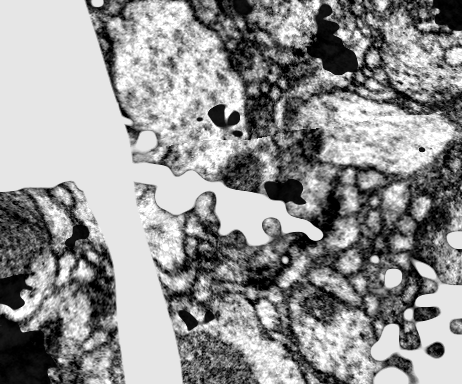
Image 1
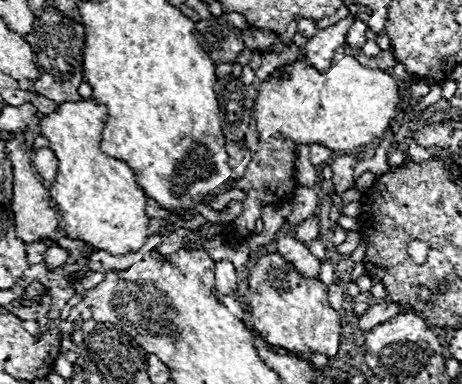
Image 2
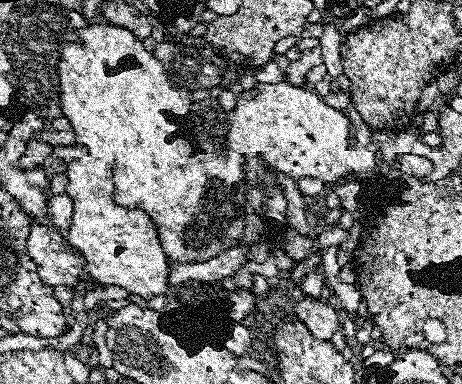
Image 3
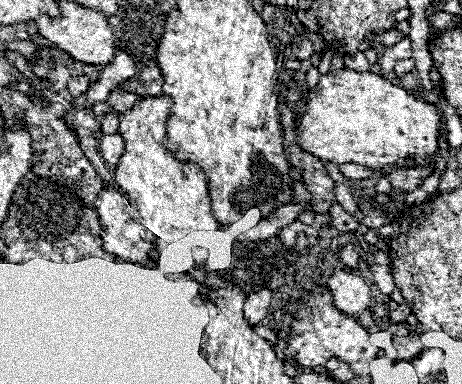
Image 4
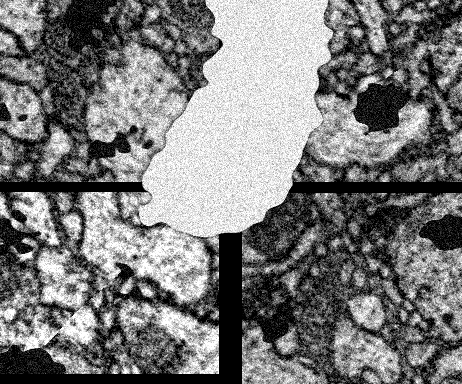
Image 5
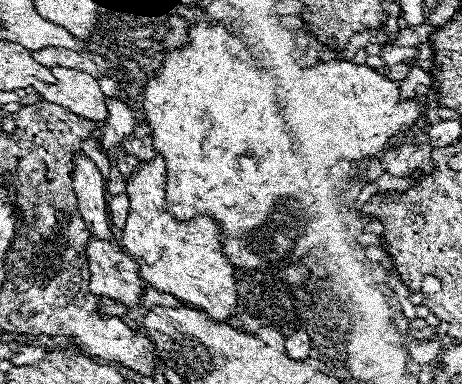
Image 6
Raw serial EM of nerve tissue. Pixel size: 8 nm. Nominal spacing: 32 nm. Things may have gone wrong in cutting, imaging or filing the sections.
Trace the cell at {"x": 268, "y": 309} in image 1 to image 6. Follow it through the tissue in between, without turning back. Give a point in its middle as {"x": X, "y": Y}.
{"x": 298, "y": 346}

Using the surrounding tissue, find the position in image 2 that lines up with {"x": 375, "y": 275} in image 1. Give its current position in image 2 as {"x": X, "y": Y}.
{"x": 331, "y": 238}

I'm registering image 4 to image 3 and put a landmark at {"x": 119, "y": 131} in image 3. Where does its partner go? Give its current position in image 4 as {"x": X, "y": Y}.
{"x": 210, "y": 85}

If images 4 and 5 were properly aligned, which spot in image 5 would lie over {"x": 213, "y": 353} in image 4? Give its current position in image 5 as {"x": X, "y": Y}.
{"x": 195, "y": 362}

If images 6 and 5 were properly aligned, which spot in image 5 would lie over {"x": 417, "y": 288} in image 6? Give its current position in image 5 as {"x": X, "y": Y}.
{"x": 411, "y": 297}

